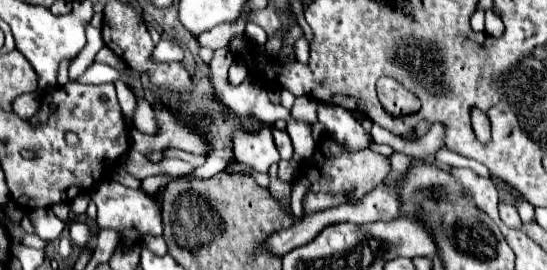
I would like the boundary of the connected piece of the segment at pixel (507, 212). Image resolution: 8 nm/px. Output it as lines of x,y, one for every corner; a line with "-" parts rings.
500,201
500,203
498,203
498,209
500,209
500,219
502,219
508,227
512,227
512,229
520,229
522,221
520,221
520,217
518,217
518,213
516,213
516,209
514,209
512,205

